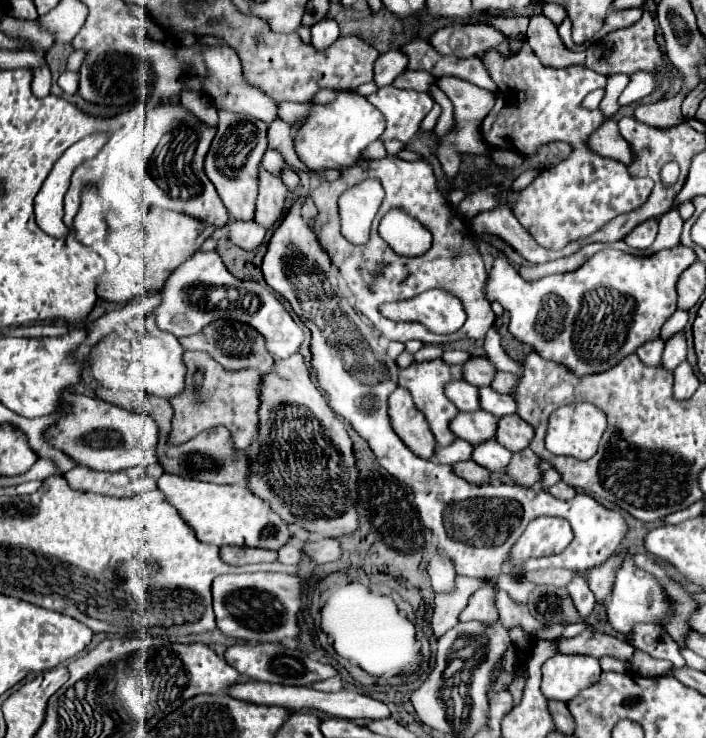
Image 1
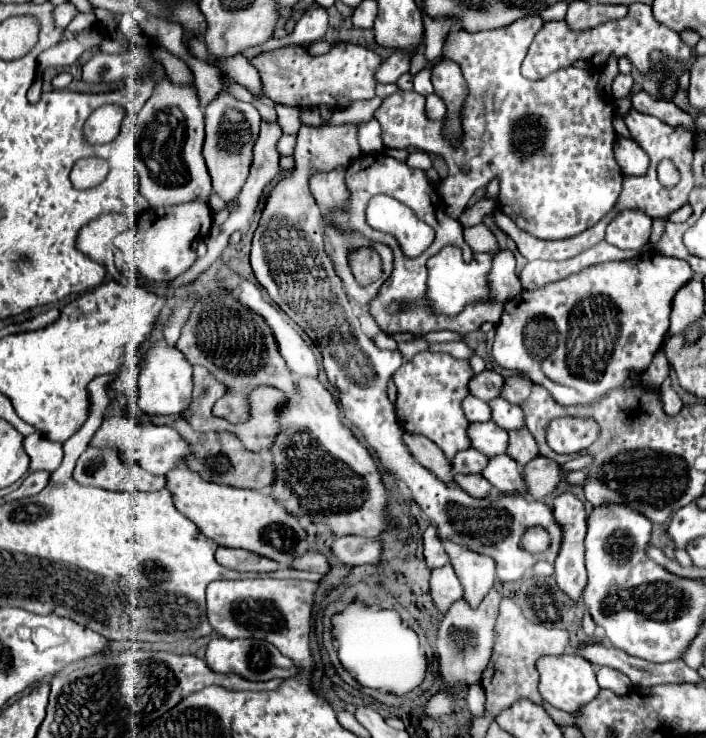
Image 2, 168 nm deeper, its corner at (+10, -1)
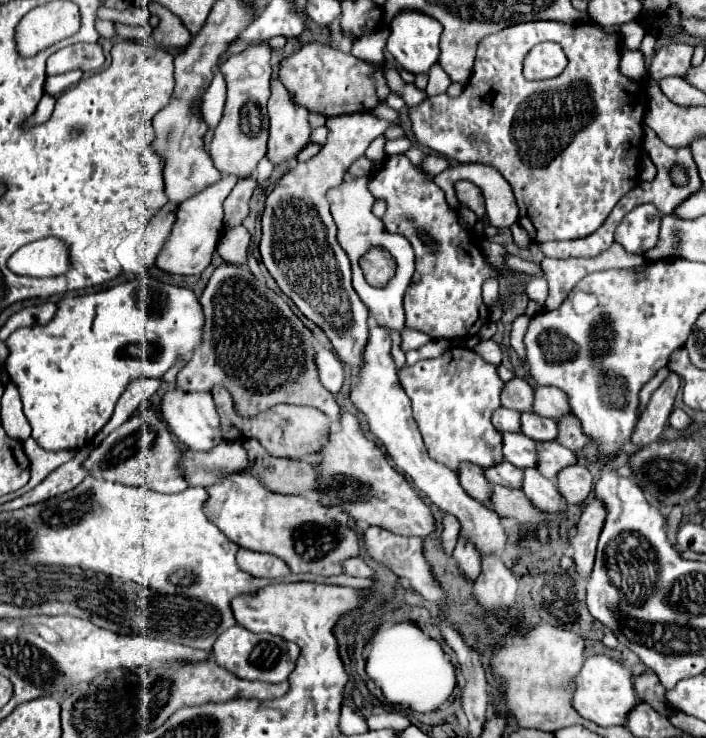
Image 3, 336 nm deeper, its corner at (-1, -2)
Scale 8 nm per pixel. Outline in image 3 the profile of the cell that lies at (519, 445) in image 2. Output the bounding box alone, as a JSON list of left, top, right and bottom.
[537,442,577,478]

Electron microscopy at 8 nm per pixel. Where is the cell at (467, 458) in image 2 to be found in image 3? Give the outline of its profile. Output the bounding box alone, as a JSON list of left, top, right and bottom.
[485,462,523,488]

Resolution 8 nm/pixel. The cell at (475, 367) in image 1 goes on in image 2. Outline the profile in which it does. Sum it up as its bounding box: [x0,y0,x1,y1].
[468,369,504,401]

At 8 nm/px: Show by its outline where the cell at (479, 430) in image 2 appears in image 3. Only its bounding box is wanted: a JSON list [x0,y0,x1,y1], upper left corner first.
[503,434,537,468]

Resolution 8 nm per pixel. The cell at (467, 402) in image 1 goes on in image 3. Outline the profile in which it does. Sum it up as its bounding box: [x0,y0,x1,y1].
[493,408,521,432]

